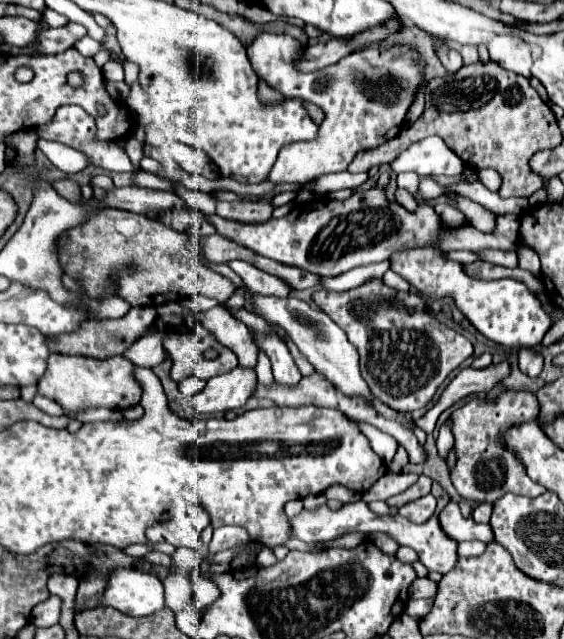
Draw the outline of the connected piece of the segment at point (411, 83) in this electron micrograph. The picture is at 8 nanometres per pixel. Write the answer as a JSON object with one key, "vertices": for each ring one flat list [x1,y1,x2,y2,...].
{"vertices":[[267,31,259,33,247,47,247,57,255,73,267,85,277,89,281,95,295,95,311,101,325,113,317,139,297,141,281,149,273,169,269,171,269,181,275,185,307,183,325,173,345,171,359,149,377,147,399,133,419,89,425,87,425,61,413,45,389,45,383,49,379,49,379,45,369,47,311,73,297,69,303,53,305,45,295,37]]}

